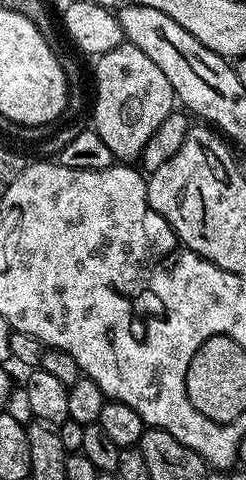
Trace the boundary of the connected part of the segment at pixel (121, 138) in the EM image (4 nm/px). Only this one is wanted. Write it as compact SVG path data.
M126 41L117 49L109 49L109 53L98 56L94 63L96 83L93 130L99 134L101 141L105 141L105 145L109 145L109 153L113 153L116 160L138 160L145 149L145 141L153 137L157 125L161 125L161 121L165 121L165 117L176 110L177 96L173 85L169 85L169 77L165 77L165 73L161 73L161 69L157 69L157 65L153 65L145 53L141 53L141 49Z

